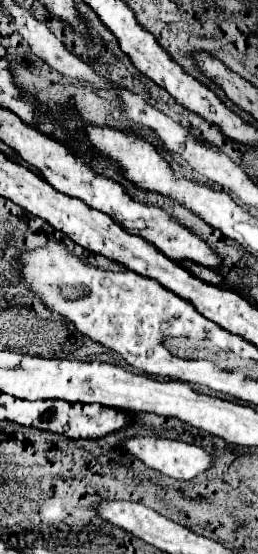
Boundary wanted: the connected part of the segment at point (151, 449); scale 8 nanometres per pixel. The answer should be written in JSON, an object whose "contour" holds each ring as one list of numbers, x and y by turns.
{"contour":[[139,435,139,437,127,437,123,439,121,447,133,455,135,459,143,461,147,467,173,477,173,479,183,479,189,481,201,473,205,473,207,469,213,467,213,455,209,451,205,451,203,447,185,443,185,441,175,441,175,439,161,439,161,437,147,437,147,435]]}

